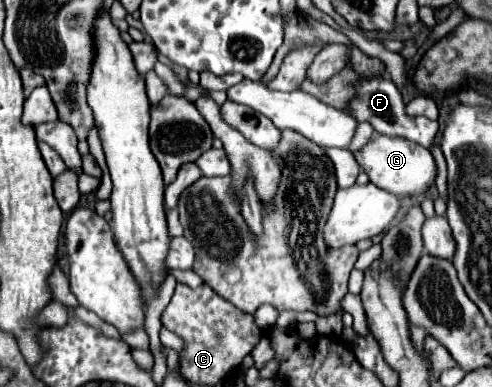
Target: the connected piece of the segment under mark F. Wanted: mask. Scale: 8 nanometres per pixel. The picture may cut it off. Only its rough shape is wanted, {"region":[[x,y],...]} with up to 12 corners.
{"region":[[389,80],[357,84],[351,114],[431,148],[439,122],[411,118]]}

